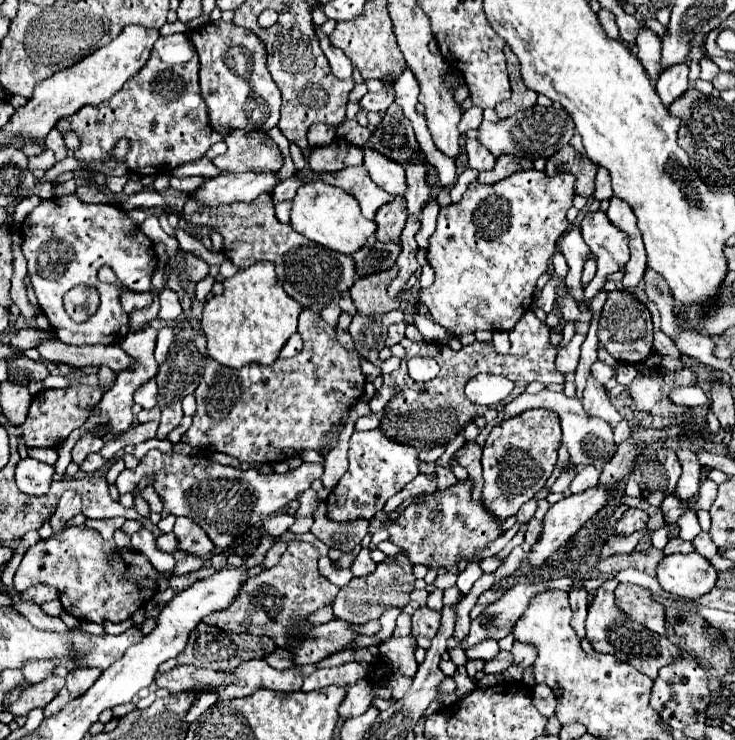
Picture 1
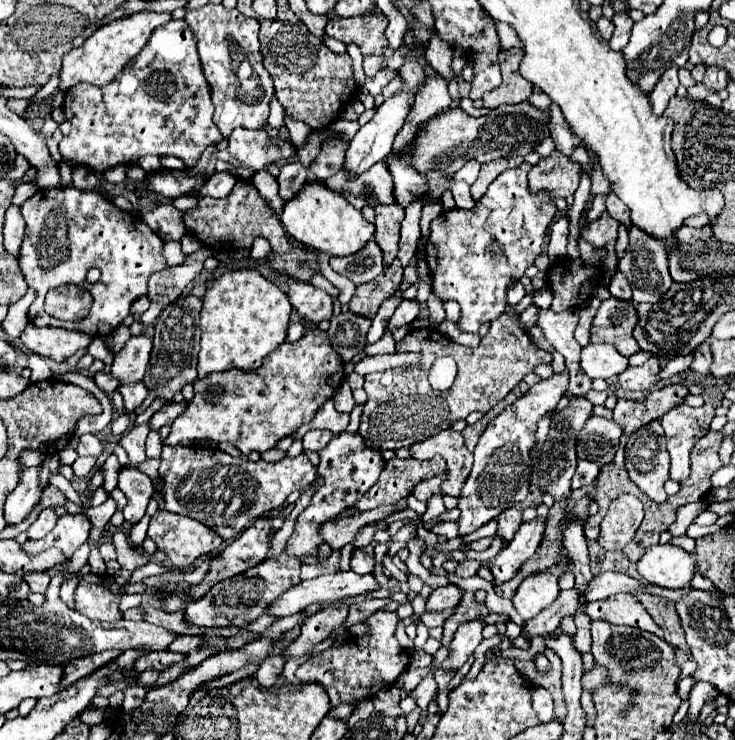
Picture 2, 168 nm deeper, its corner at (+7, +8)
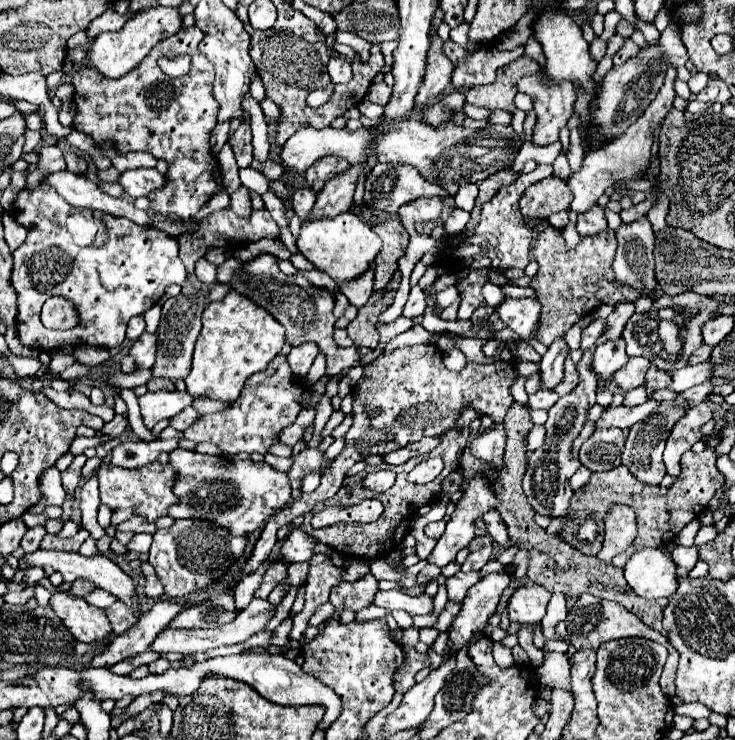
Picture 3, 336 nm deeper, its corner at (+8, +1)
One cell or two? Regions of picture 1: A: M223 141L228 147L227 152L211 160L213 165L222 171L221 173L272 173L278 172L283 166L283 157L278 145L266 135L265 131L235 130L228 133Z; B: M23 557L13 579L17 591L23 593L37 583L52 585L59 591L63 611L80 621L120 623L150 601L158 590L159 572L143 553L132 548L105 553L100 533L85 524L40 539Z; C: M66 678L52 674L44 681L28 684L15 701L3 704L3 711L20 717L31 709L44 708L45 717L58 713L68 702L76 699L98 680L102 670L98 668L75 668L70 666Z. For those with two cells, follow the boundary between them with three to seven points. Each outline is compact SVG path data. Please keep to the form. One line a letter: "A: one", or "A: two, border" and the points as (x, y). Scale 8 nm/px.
A: one
B: one
C: two, border (65, 678), (63, 685), (44, 708)

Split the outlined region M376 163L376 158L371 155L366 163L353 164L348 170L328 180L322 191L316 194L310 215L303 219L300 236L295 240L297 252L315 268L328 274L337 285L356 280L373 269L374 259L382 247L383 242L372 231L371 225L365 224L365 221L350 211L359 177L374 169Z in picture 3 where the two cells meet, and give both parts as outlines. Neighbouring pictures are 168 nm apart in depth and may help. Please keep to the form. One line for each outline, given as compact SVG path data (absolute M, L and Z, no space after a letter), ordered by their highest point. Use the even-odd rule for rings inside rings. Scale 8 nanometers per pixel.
M371 155L366 163L353 164L348 170L328 180L322 191L316 194L317 197L310 215L303 219L303 223L335 218L339 214L350 211L359 177L374 169L376 163L376 158Z
M351 211L335 218L324 218L302 224L296 242L297 252L309 260L315 268L325 272L337 285L356 280L373 269L374 259L380 253L382 240L369 224Z

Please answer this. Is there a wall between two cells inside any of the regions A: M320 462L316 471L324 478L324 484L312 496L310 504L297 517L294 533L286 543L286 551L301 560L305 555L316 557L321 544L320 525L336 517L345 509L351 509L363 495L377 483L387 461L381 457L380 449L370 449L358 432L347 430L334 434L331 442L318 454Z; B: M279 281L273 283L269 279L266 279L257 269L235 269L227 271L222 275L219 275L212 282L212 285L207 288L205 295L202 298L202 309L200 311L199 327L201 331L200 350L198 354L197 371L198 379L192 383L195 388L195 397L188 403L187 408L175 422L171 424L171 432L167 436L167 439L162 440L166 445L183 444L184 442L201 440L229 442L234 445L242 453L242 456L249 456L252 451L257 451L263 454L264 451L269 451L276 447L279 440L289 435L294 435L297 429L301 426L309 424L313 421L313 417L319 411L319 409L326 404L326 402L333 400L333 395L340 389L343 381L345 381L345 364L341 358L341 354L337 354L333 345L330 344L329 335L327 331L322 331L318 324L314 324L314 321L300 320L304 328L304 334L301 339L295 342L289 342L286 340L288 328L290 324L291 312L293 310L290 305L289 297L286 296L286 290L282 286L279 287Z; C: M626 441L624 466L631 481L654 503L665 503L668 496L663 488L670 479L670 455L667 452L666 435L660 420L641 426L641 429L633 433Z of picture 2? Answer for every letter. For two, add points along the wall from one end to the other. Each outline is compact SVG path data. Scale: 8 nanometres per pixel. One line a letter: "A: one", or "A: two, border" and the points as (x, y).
A: one
B: two, border (285, 340), (256, 368), (247, 370), (234, 367), (209, 372), (198, 378)
C: one

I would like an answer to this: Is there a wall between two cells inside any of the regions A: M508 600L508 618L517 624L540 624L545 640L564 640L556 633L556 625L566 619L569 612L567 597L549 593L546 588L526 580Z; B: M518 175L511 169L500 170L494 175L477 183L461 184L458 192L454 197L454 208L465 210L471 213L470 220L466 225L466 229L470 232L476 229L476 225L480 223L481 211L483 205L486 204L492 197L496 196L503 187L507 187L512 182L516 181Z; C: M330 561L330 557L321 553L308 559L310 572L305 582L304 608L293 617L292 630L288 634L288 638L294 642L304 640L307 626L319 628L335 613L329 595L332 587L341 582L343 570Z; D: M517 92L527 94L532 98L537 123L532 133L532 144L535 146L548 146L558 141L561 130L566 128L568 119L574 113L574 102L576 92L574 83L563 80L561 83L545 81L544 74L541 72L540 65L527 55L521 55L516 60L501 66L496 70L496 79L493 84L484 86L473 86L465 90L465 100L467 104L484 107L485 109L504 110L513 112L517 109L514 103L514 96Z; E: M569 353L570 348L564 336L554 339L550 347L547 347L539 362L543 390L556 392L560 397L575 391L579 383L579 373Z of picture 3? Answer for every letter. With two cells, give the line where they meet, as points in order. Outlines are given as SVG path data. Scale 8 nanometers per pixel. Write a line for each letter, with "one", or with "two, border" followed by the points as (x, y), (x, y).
A: two, border (552, 593), (547, 602), (545, 613), (539, 623)
B: two, border (478, 184), (478, 193), (475, 197), (471, 213)
C: two, border (328, 600), (307, 620), (309, 625)
D: two, border (540, 71), (523, 75), (516, 83), (517, 91)
E: two, border (568, 356), (564, 360), (563, 377), (551, 390)

